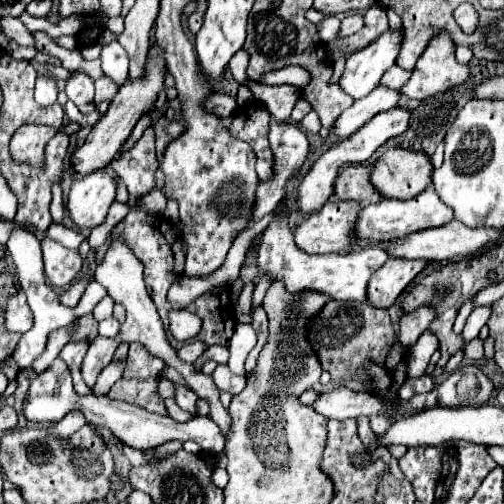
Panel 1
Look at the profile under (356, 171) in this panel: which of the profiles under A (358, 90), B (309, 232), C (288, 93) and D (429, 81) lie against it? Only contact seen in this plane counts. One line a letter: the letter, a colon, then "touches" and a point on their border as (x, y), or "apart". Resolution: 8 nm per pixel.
A: apart
B: touches (349, 199)
C: apart
D: apart

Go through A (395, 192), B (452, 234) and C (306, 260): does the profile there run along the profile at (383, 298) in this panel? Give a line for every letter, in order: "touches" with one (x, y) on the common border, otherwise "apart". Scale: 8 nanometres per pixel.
A: apart
B: touches (409, 258)
C: touches (372, 275)

